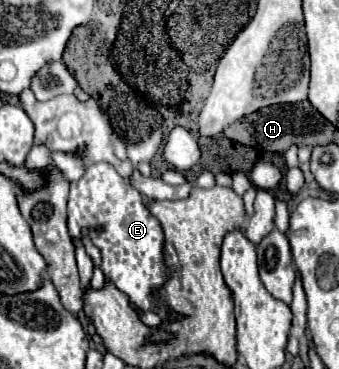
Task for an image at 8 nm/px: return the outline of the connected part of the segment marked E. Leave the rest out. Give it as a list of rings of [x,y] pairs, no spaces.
[[[110,163],[90,165],[86,175],[70,183],[68,199],[68,229],[72,239],[82,237],[82,229],[90,231],[90,241],[100,249],[100,269],[122,293],[128,295],[142,311],[166,313],[170,321],[184,317],[170,307],[164,307],[156,293],[170,277],[170,267],[164,261],[164,231],[158,219],[144,205],[142,193],[124,177],[116,173]]]

